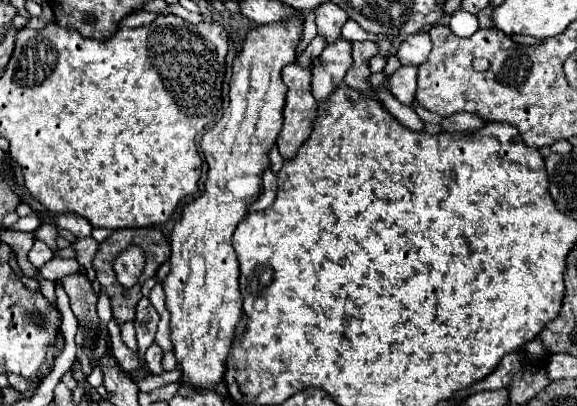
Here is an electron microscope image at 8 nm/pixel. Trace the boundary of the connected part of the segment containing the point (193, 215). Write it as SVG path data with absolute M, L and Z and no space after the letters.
M292 19L288 23L260 25L248 33L242 51L234 59L232 79L230 79L230 103L224 117L202 137L200 147L208 163L208 177L204 183L204 193L182 209L182 219L172 231L172 255L170 255L170 275L166 277L166 309L170 313L170 341L174 345L176 369L182 373L180 383L194 389L214 389L222 383L226 369L226 355L234 339L236 323L242 317L242 295L238 289L238 261L232 247L232 235L236 225L246 217L248 207L258 199L262 191L262 173L270 165L268 151L278 139L282 127L282 107L286 85L282 83L280 71L296 61L296 45L300 41L302 21Z

